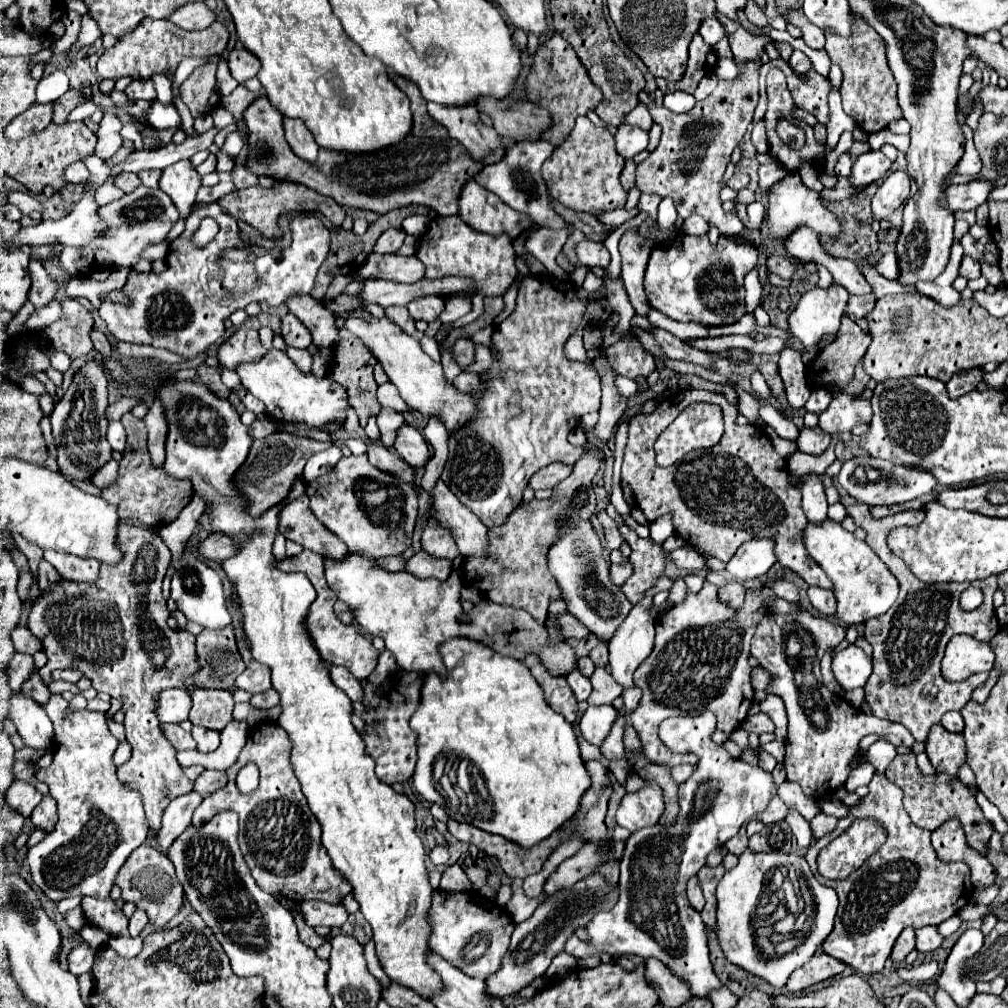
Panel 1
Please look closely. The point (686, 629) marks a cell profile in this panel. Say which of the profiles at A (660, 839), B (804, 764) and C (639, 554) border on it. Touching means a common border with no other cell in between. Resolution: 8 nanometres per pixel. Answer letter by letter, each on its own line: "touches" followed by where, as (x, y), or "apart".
A: touches (683, 715)
B: touches (754, 631)
C: apart

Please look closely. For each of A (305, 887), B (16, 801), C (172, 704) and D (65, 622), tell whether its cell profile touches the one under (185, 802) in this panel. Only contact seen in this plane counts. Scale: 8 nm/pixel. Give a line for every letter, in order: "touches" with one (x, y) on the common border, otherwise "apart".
A: touches (194, 810)
B: apart
C: apart
D: touches (168, 805)

